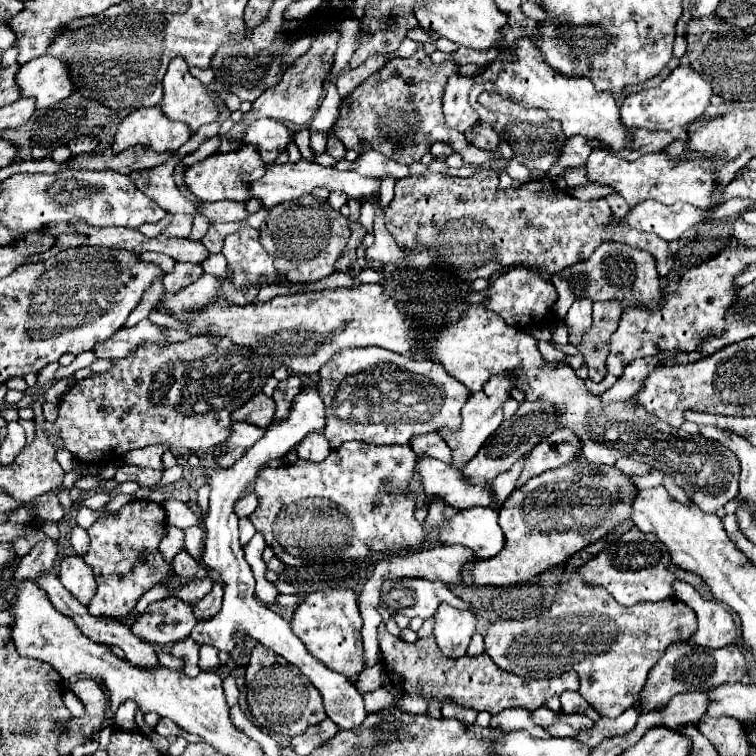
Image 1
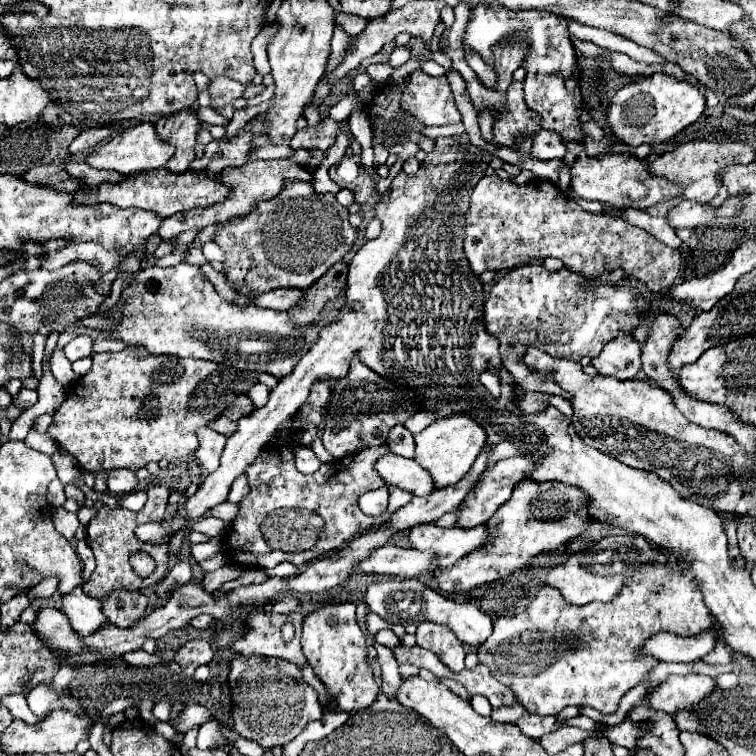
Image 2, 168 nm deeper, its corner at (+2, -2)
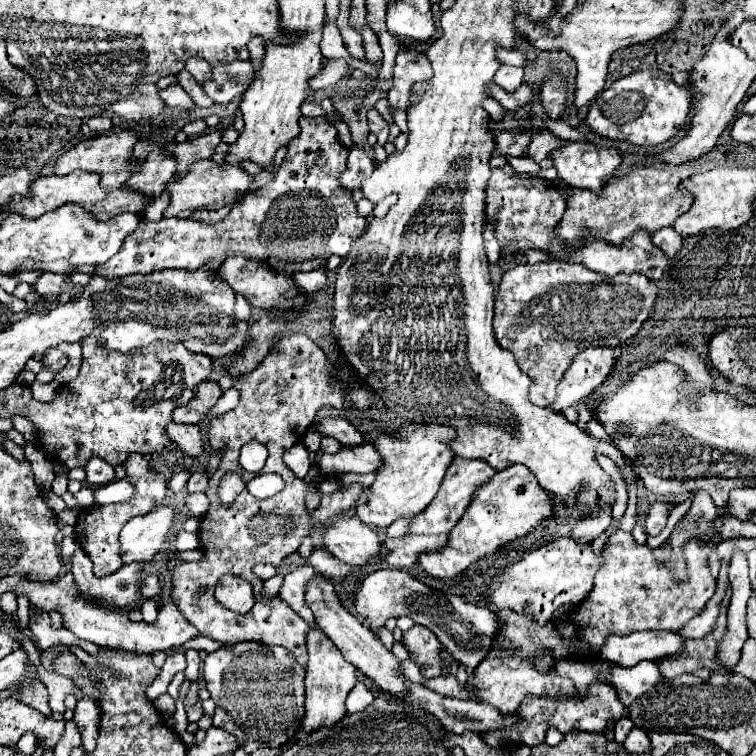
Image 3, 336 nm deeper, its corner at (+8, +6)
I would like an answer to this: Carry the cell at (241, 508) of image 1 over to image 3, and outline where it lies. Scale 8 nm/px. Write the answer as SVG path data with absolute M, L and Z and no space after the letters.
M194 492L194 494L188 494L186 496L186 508L188 512L192 512L192 516L200 518L204 516L204 512L208 510L208 498L204 492Z

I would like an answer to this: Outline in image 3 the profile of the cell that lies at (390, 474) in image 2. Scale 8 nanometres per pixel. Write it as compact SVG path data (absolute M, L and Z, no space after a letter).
M372 444L342 446L336 454L322 454L318 468L324 474L344 474L344 472L376 472L380 468L380 454Z

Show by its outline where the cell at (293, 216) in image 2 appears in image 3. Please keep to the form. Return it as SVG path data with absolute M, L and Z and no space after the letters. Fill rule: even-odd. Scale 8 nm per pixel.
M302 116L300 130L300 136L290 142L276 178L268 186L246 194L242 202L232 204L224 220L218 224L202 224L180 218L162 218L158 222L142 218L140 228L124 240L124 248L106 264L94 266L94 274L116 278L166 268L196 270L216 254L244 254L260 258L268 262L270 268L292 276L296 272L322 268L332 254L346 256L368 222L366 216L356 210L352 190L346 190L338 180L346 170L348 148L338 142L338 132L326 118ZM284 162L292 164L286 166ZM308 162L312 162L312 170L308 170Z

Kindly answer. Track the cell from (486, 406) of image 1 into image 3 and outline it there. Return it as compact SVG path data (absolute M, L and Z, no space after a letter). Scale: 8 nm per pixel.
M408 424L404 426L402 432L392 434L392 436L380 436L374 446L380 452L380 460L384 460L384 466L380 466L380 472L376 472L374 484L360 494L360 500L356 500L356 518L370 528L388 528L392 522L398 518L410 518L414 514L420 514L436 496L440 482L446 474L446 468L454 460L452 450L448 444L454 440L454 432L450 426L438 426L438 424Z

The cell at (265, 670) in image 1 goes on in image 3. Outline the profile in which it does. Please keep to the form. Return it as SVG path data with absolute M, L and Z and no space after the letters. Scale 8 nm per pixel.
M260 642L232 644L206 656L202 676L206 682L206 690L210 692L210 698L216 704L212 724L236 736L236 742L244 752L252 754L262 746L284 746L300 728L304 718L304 668L294 660L294 656L286 648L264 646Z

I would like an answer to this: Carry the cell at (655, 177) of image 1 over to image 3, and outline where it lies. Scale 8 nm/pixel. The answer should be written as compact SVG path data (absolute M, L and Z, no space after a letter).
M572 142L560 146L550 154L558 176L572 188L600 193L614 170L620 166L622 156L614 148L596 148L588 142Z

